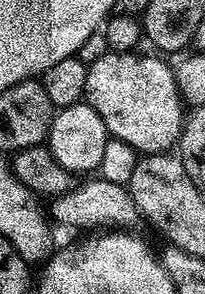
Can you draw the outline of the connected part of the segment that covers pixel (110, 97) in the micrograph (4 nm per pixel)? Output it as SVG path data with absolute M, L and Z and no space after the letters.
M108 51L101 59L91 63L87 71L83 101L95 110L99 119L103 119L110 138L127 143L141 155L164 153L172 150L181 140L183 102L177 94L177 84L170 62L160 61L165 60L160 56L140 57L139 54L137 51L127 53Z

